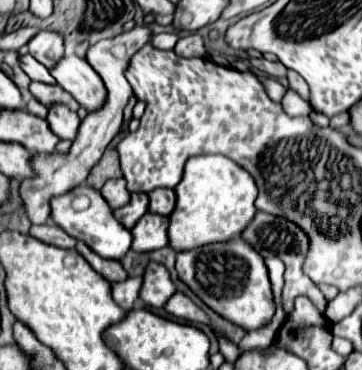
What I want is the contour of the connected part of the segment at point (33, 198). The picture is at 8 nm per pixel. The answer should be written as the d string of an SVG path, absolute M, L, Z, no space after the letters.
M134 27L126 33L120 33L112 39L102 39L98 43L94 43L90 49L88 49L88 63L98 71L98 75L102 77L104 85L106 85L106 99L102 103L102 107L98 107L96 111L88 113L86 119L82 121L80 129L78 129L78 137L74 141L74 145L70 147L70 151L66 155L34 155L34 171L38 173L38 177L34 177L34 181L22 181L20 183L20 195L24 199L24 205L26 205L26 213L28 213L28 219L34 223L34 225L42 225L50 219L50 199L52 197L58 197L58 195L64 195L68 191L72 191L74 187L82 185L88 177L88 171L96 165L96 161L102 157L106 145L116 137L116 133L120 131L120 125L122 125L122 113L124 113L124 107L128 105L128 99L134 95L134 89L130 87L128 79L126 79L126 69L128 69L128 63L130 63L130 57L142 49L148 39L150 39L150 29L148 27Z

